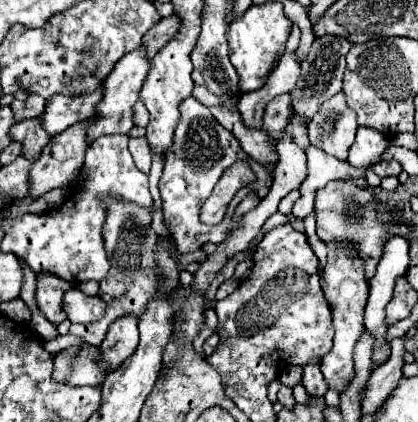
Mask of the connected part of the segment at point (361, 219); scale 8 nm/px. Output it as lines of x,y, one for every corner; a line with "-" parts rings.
331,181
323,189
317,191
315,211
317,211
317,235
325,243
329,239
353,239
353,243
357,243
357,247
365,259
365,275
367,275
367,279
371,279
373,271
379,263
381,247
383,247
385,239
389,239
389,235
391,235
381,225
381,221
393,223
387,207
377,205
375,197
369,189
361,189
361,187
357,187
353,183
345,183
345,181

